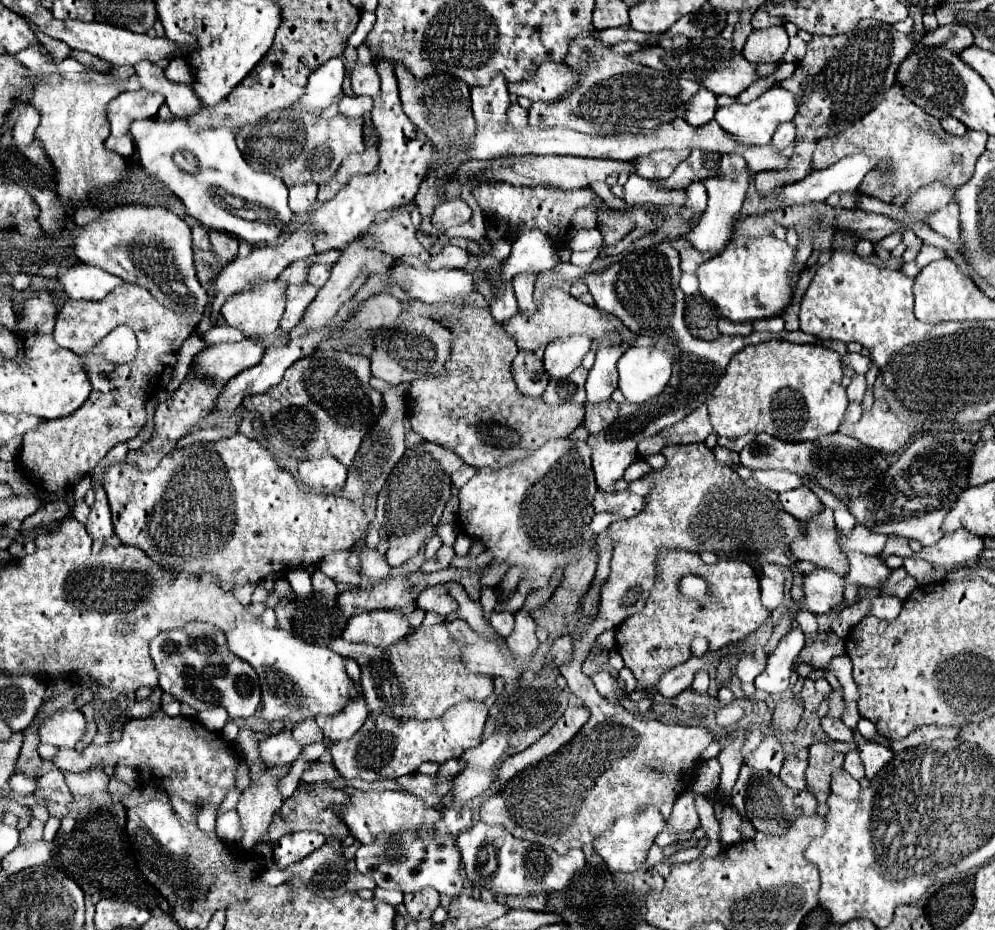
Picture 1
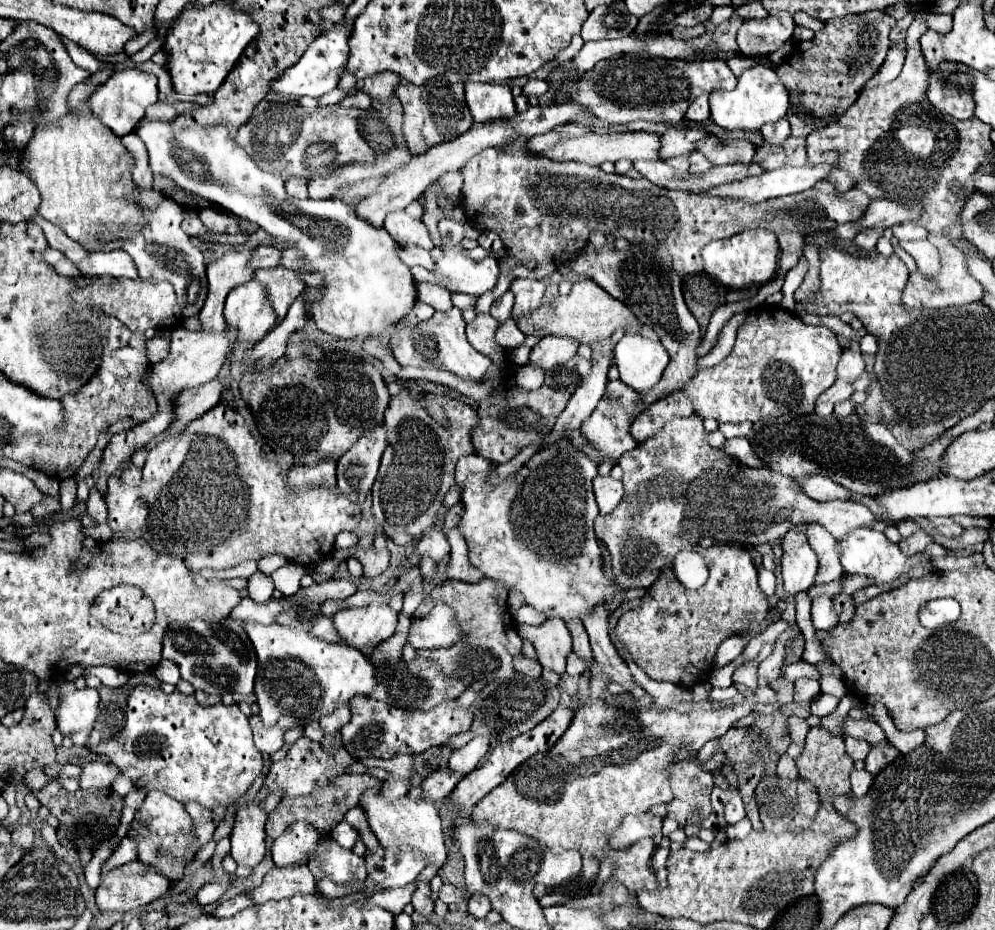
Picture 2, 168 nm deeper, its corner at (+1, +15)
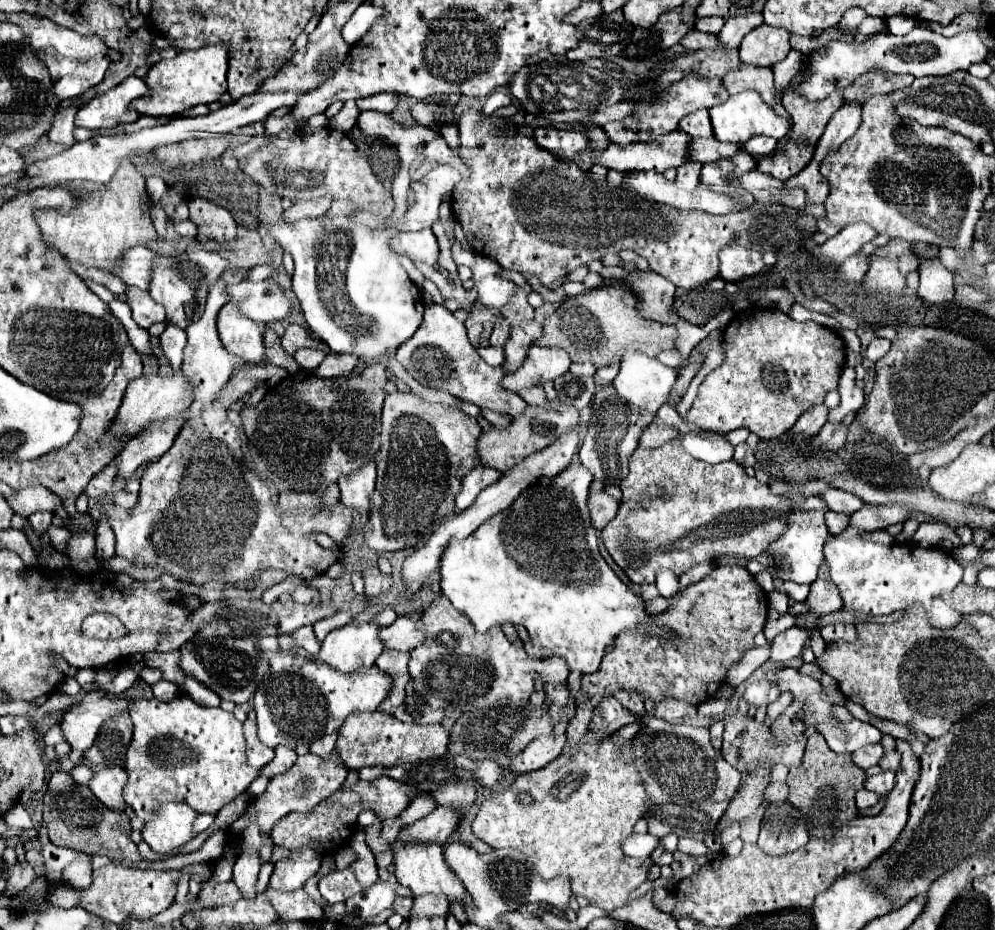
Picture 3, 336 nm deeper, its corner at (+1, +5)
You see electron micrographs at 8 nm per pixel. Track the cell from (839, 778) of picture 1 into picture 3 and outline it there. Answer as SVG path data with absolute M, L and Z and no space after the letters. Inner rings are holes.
M860 789L860 791L856 793L856 805L858 805L858 809L868 809L868 807L876 805L878 799L880 799L880 797L878 797L876 793L868 791L868 789Z

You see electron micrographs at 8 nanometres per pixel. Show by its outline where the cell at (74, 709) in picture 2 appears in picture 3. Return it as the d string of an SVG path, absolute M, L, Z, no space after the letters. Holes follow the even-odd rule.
M100 697L94 703L78 703L72 705L64 717L62 717L62 733L64 739L72 745L72 749L78 751L86 751L92 747L100 727L110 721L114 715L120 715L122 711L128 711L130 707L130 699L108 699L108 697Z

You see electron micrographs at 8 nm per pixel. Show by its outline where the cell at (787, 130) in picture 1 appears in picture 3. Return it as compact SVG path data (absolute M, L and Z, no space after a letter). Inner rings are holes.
M752 137L744 145L744 151L750 153L752 157L770 155L774 149L776 149L776 139L770 139L770 137Z

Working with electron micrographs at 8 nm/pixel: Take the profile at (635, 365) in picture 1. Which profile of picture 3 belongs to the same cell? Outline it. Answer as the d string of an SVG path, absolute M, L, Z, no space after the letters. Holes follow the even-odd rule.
M628 351L624 357L622 357L622 363L620 363L620 371L616 375L616 379L612 381L616 393L626 399L628 403L636 405L638 409L642 411L648 411L648 413L656 413L660 409L660 405L666 401L674 381L676 381L676 369L672 367L666 367L662 365L658 359L654 357L648 357L644 353L636 353L636 351Z

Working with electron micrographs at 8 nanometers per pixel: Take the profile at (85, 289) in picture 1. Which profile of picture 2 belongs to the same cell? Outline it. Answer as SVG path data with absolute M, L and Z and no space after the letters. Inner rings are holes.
M94 251L76 263L82 277L128 277L136 279L136 267L124 251Z

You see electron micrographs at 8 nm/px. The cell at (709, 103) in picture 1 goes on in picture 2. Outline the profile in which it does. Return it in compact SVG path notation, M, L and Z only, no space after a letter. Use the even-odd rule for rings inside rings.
M702 93L694 103L690 103L686 117L692 121L706 121L710 119L710 109L708 109L708 93Z

